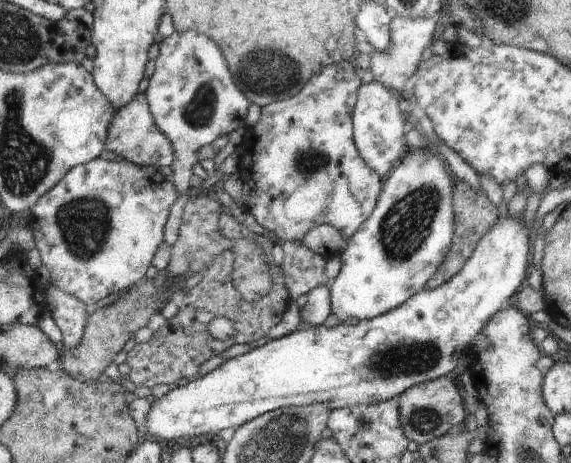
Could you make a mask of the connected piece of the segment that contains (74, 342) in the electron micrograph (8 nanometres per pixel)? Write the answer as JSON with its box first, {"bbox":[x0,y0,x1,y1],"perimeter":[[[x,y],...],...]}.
{"bbox":[44,284,91,350],"perimeter":[[[52,284],[44,288],[48,313],[64,337],[61,345],[66,347],[66,350],[76,348],[82,339],[84,324],[91,309],[88,309],[80,300],[76,300],[74,296],[60,292]]]}

